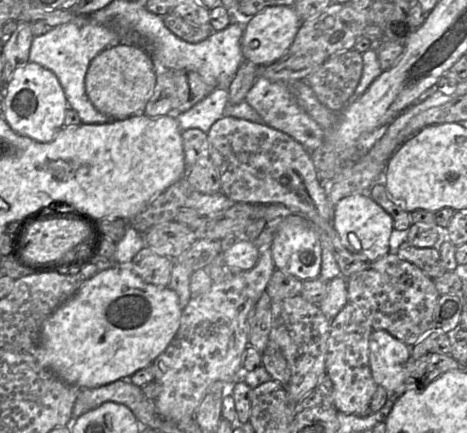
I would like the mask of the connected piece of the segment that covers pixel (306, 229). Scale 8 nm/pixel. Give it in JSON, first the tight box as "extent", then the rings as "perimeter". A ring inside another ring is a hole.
{"extent":[270,216,321,281],"perimeter":[[[289,216],[279,224],[270,245],[277,269],[287,272],[301,281],[316,279],[321,273],[321,239],[309,226],[305,217]]]}

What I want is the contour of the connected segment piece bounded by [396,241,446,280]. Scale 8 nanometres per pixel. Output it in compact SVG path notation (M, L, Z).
M405 241L400 244L396 254L401 259L416 265L432 280L446 271L438 247L418 248Z

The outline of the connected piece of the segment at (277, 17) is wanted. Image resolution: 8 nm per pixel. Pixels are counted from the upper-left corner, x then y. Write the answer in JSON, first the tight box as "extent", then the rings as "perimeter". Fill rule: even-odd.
{"extent":[241,5,302,66],"perimeter":[[[273,5],[254,15],[243,33],[241,47],[243,56],[257,66],[265,66],[279,60],[289,50],[302,24],[293,6]]]}

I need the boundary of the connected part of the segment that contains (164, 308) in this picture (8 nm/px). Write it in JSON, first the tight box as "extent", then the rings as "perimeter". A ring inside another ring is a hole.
{"extent":[38,263,183,389],"perimeter":[[[117,263],[100,270],[87,280],[67,301],[62,303],[43,323],[38,341],[38,361],[60,379],[81,389],[100,387],[127,379],[151,365],[175,338],[180,327],[183,308],[170,287],[144,282],[131,269],[130,263]]]}

